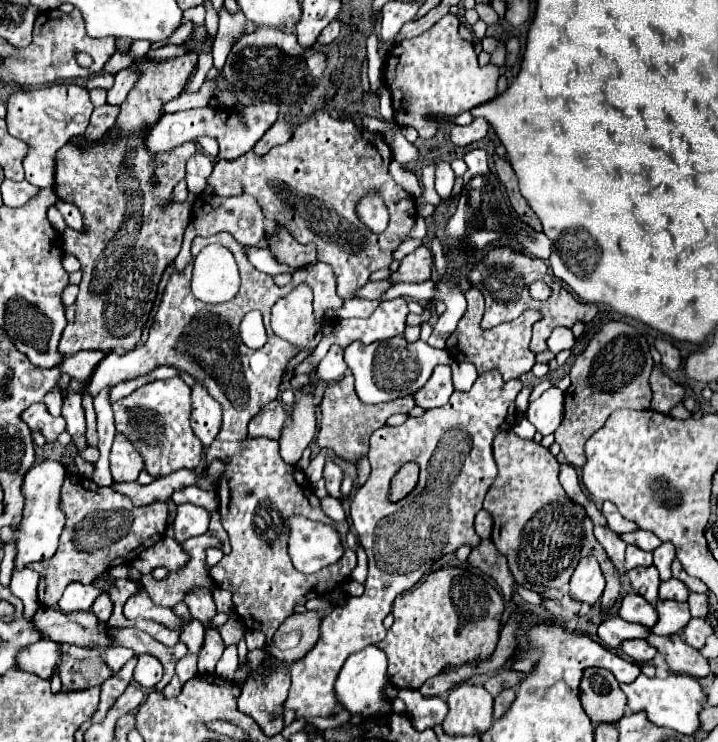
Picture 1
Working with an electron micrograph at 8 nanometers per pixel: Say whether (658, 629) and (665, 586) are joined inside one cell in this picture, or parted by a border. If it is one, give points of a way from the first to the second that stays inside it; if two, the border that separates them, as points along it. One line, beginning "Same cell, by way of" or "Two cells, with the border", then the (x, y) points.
Two cells, with the border (659, 600), (674, 600), (682, 603), (687, 602)

